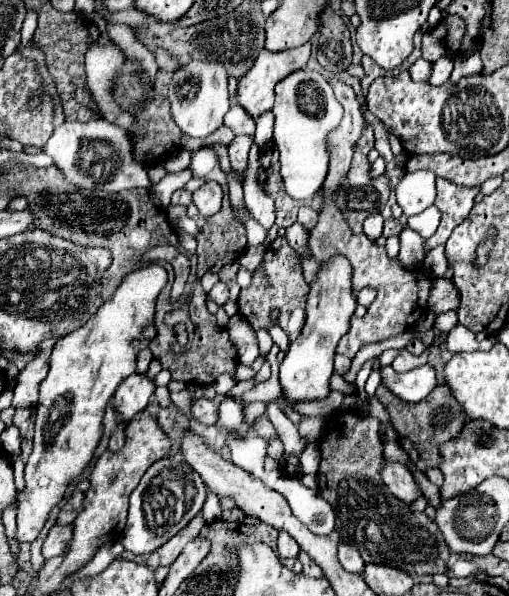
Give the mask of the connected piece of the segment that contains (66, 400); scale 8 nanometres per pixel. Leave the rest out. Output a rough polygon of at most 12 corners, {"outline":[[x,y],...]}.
{"outline":[[168,271],[128,273],[64,335],[40,383],[16,501],[32,543],[90,465],[156,335]]}

